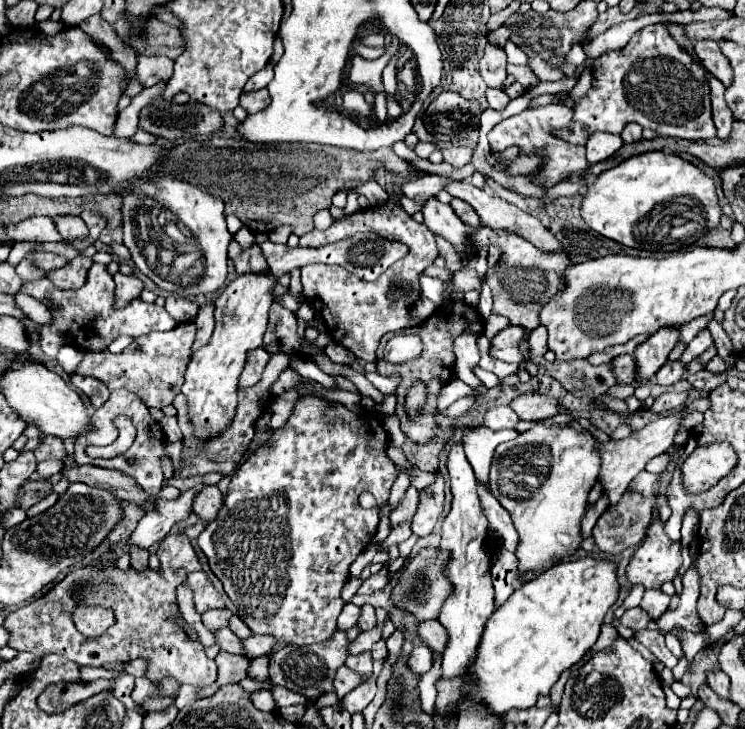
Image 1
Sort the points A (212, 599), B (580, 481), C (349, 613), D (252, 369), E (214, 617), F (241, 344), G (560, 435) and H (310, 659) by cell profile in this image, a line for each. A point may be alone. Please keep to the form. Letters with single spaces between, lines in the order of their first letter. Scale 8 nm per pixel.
A
B G
C
D
E
F
H

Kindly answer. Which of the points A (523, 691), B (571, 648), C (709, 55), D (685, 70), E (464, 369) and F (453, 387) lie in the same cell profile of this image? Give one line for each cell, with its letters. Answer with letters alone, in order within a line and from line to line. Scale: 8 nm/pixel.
A B
C
D
E
F

